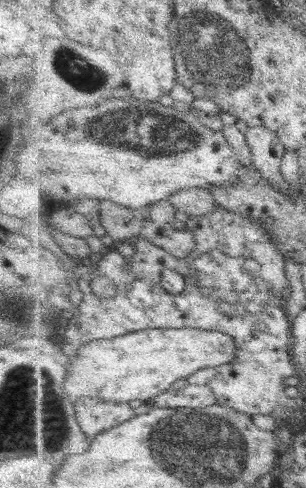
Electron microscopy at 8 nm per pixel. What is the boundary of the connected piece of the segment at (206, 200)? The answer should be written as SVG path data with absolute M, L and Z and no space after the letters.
M203 187L180 190L170 196L170 201L179 211L187 215L211 215L218 209L218 200L215 195Z

